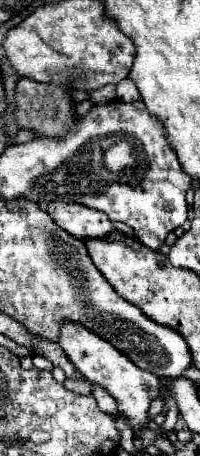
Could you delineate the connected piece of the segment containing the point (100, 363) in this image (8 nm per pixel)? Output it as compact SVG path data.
M72 320L62 322L58 344L66 352L66 356L70 356L70 362L88 380L92 380L96 384L102 384L118 400L118 406L122 408L122 412L126 412L126 418L130 420L130 426L134 430L140 430L142 426L148 424L146 410L148 410L150 402L158 396L158 384L160 384L158 376L138 368L126 354L116 350L110 342L106 342L98 334L92 334L88 328L84 328L82 324L72 322Z

